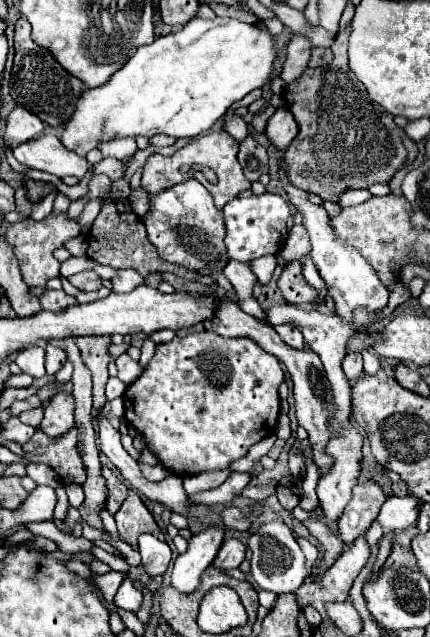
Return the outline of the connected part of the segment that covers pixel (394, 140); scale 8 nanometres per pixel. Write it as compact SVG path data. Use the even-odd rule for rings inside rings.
M349 28L337 34L331 46L335 58L329 66L307 68L303 78L287 86L283 94L287 108L299 124L299 134L283 154L287 178L293 186L321 196L323 202L337 202L339 196L351 188L367 188L377 182L387 184L393 174L407 164L409 156L409 150L403 146L401 128L393 122L393 116L369 98L365 86L349 70L347 34ZM301 166L311 166L321 184L301 178Z

